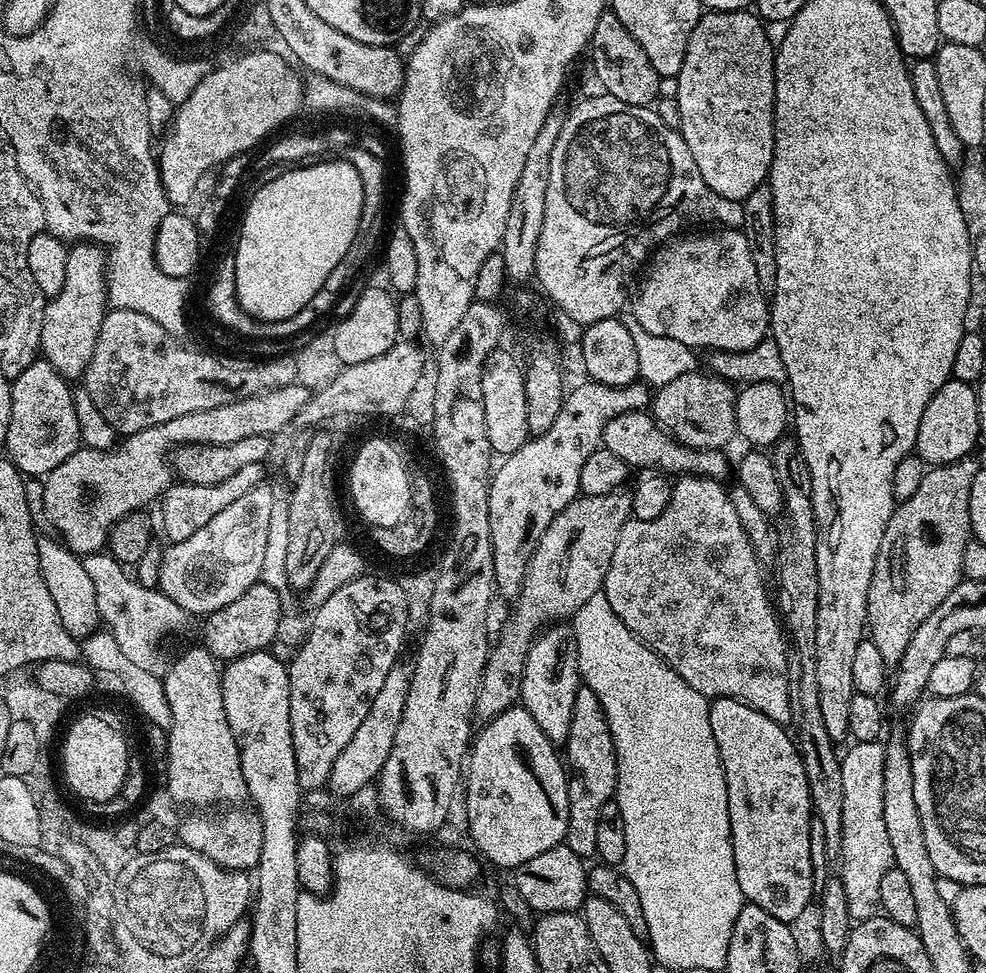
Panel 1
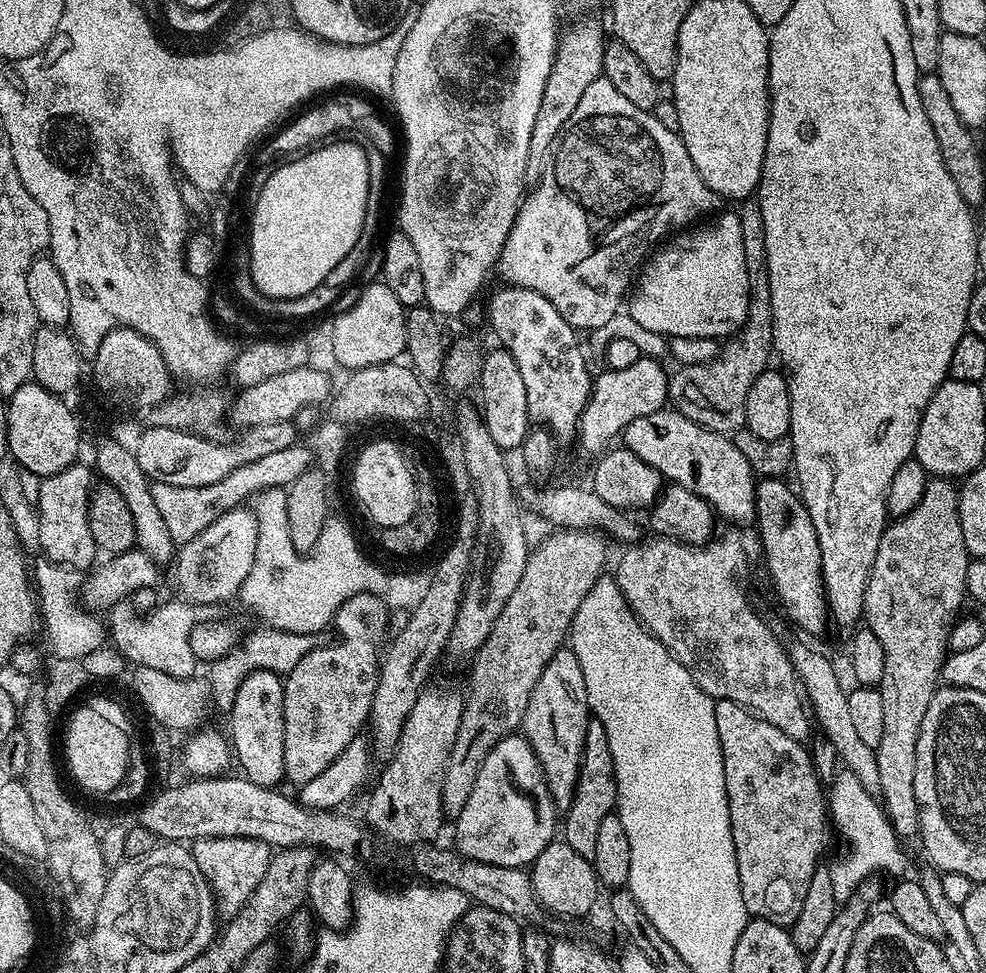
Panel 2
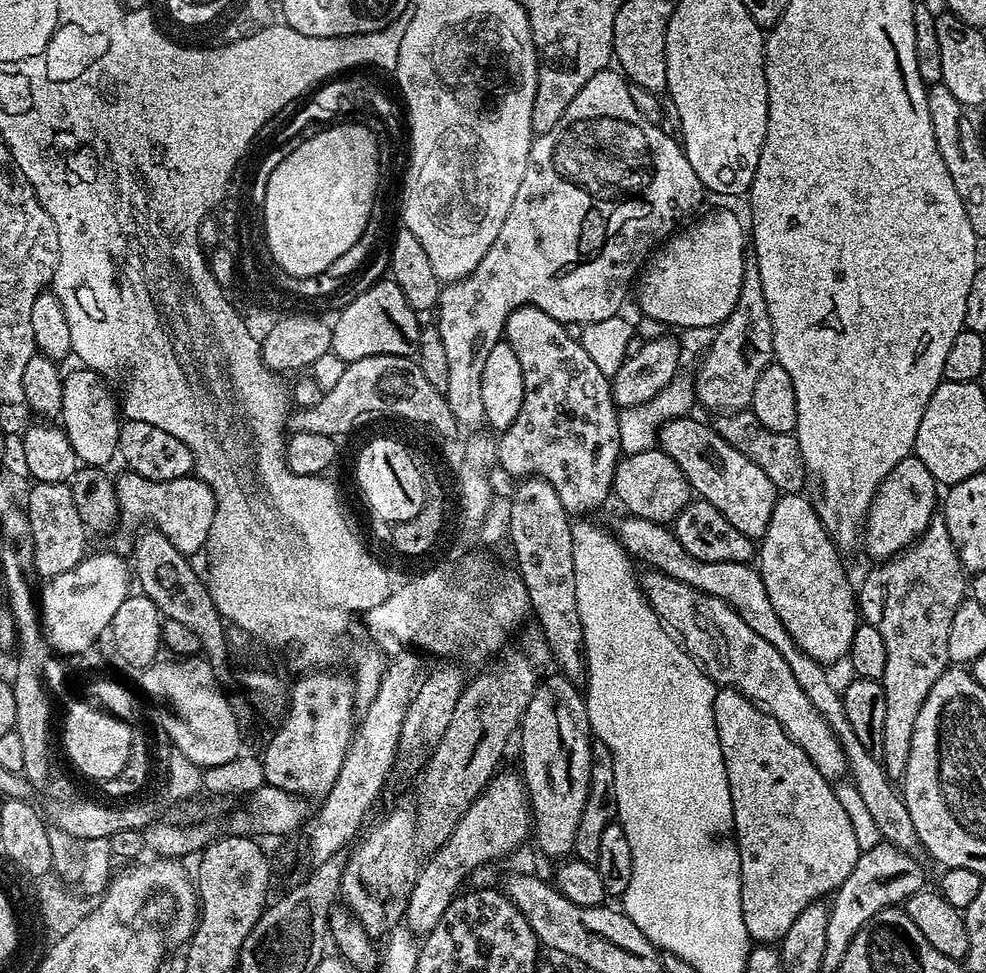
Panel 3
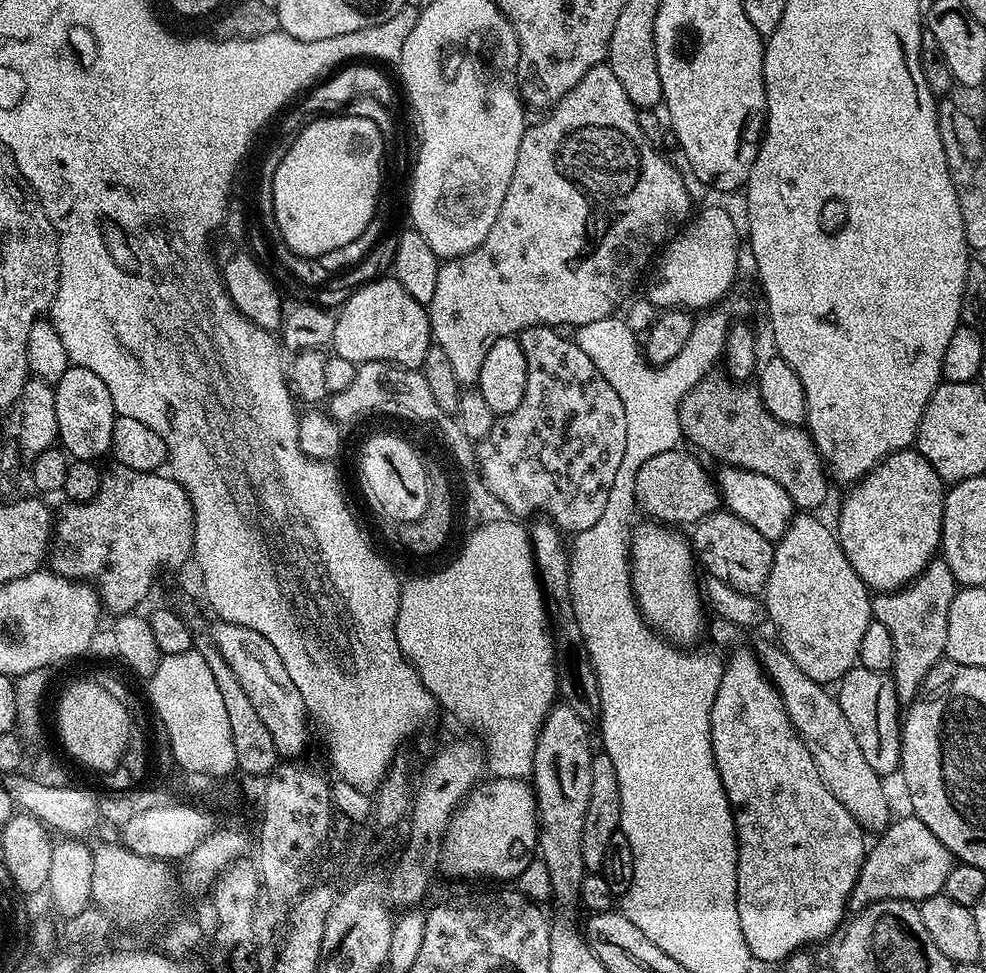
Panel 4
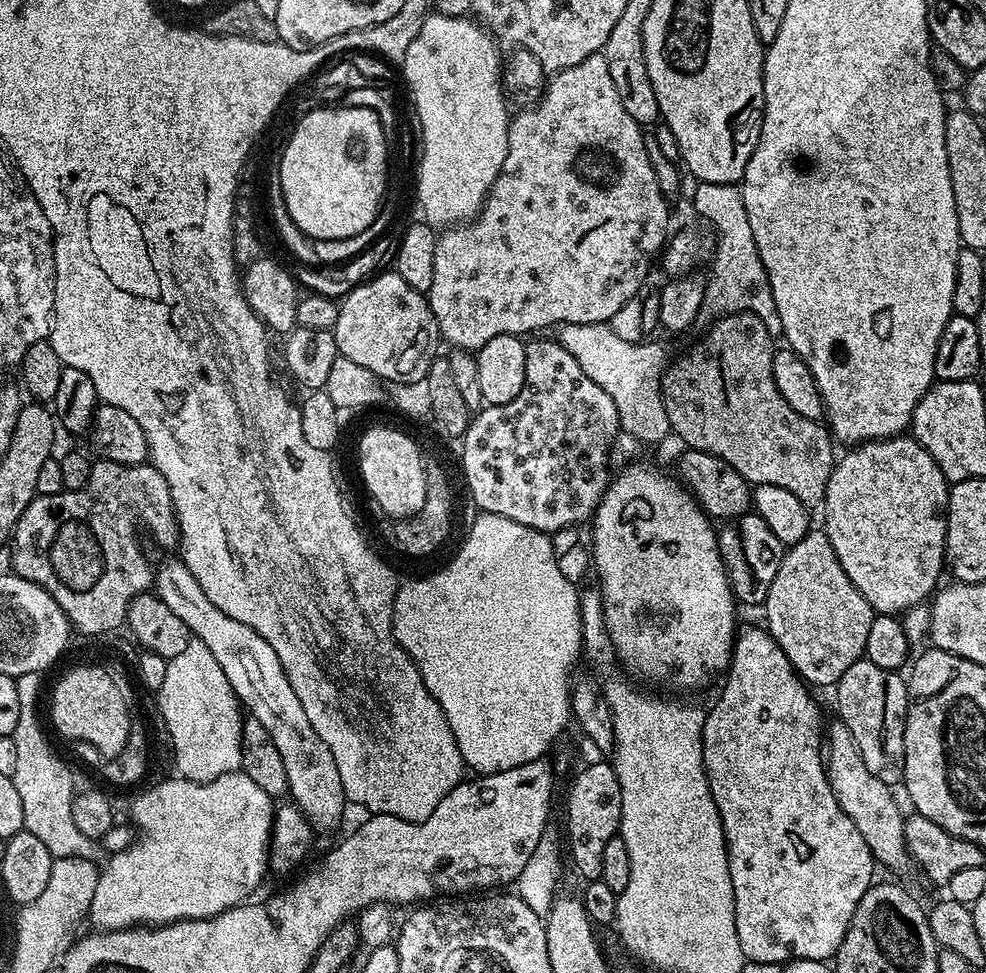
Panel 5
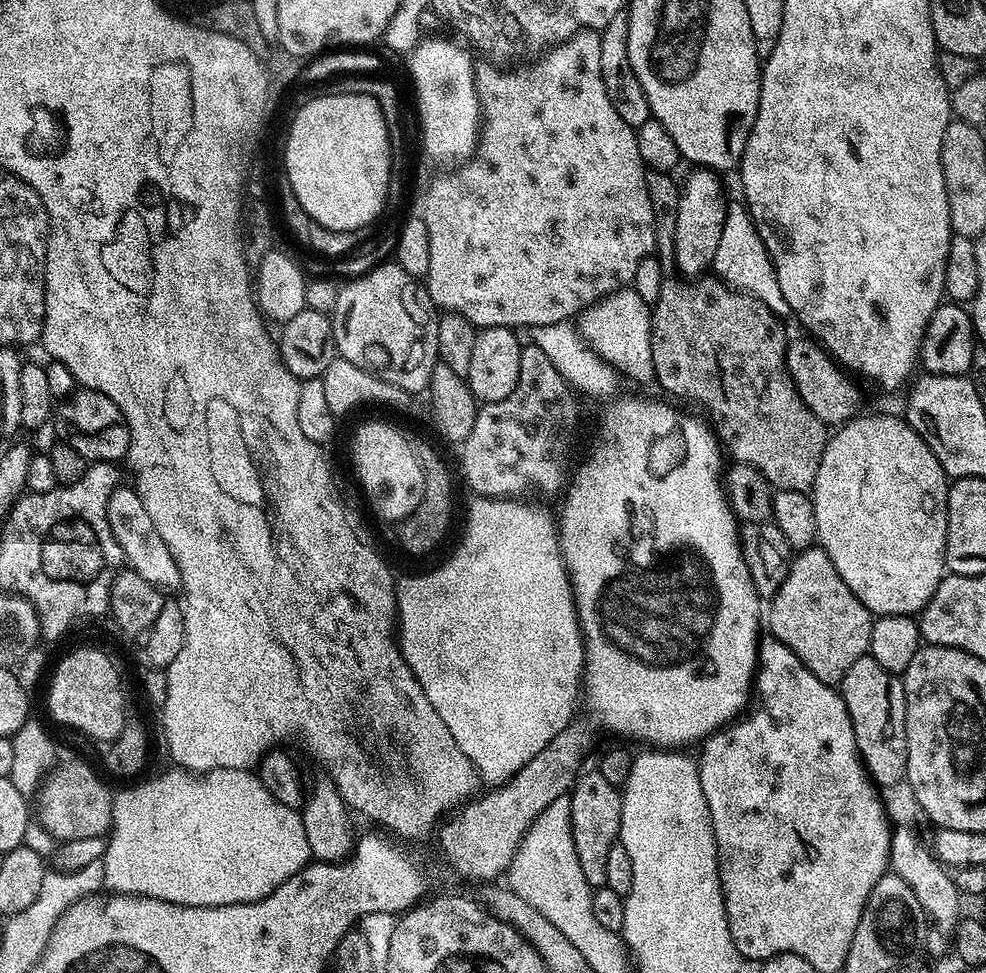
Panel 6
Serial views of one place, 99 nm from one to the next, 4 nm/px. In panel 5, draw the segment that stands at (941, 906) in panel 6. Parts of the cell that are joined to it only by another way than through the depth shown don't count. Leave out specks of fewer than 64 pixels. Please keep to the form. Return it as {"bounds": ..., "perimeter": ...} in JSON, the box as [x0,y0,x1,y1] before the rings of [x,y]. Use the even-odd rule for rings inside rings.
{"bounds":[824,718,910,872],"perimeter":[[[838,718],[833,719],[833,724],[829,723],[826,728],[824,767],[828,769],[828,781],[834,798],[838,798],[838,806],[842,806],[850,822],[858,826],[858,834],[866,838],[866,846],[870,846],[873,861],[877,865],[885,864],[896,872],[902,871],[910,864],[904,837],[905,813],[900,813],[900,808],[892,797],[893,789],[874,778],[870,770],[866,770],[866,762],[862,762],[862,754],[858,754],[858,746],[854,746],[850,730],[846,730],[846,726]]]}

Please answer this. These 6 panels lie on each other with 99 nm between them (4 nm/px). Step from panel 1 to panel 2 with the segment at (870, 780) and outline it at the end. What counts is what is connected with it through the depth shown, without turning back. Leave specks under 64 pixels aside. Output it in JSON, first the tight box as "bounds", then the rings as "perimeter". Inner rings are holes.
{"bounds":[826,768,906,904],"perimeter":[[[845,768],[837,771],[829,783],[826,798],[831,825],[835,831],[838,829],[846,846],[846,854],[841,859],[829,861],[827,865],[833,893],[840,904],[853,899],[872,878],[872,874],[886,872],[900,876],[905,873],[906,858],[900,848],[899,837],[877,797],[862,786],[862,782],[858,781],[852,771]]]}

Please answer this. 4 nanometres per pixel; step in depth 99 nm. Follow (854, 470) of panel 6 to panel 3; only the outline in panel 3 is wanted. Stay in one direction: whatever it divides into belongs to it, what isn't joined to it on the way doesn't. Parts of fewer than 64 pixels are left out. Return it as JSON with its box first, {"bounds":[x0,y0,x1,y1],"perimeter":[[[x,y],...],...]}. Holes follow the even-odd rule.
{"bounds":[862,454,938,562],"perimeter":[[[914,454],[907,456],[878,486],[868,511],[868,523],[862,537],[863,551],[873,556],[873,561],[883,562],[896,552],[908,547],[917,536],[928,529],[938,508],[938,485],[936,479],[922,466],[922,462]]]}

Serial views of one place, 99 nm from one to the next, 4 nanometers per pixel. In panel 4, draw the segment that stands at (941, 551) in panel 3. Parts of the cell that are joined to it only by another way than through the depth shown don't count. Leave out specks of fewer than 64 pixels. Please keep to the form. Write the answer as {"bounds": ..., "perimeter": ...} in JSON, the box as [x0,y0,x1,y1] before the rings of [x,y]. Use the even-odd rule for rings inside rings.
{"bounds":[872,558,958,706],"perimeter":[[[934,558],[920,572],[919,576],[907,584],[887,592],[872,596],[872,615],[886,630],[890,630],[890,639],[894,642],[894,662],[890,675],[901,705],[907,706],[920,693],[926,674],[935,664],[945,659],[946,618],[950,602],[958,585],[950,566],[943,558]]]}

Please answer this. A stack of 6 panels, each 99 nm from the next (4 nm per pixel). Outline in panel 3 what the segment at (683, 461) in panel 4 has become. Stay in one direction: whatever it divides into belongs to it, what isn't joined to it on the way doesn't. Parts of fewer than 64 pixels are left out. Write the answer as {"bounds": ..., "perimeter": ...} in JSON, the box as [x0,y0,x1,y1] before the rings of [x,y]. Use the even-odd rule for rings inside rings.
{"bounds":[612,447,694,525],"perimeter":[[[659,447],[642,450],[638,454],[621,455],[612,478],[615,499],[620,499],[624,512],[629,516],[649,519],[650,522],[671,525],[676,515],[693,499],[694,493],[686,474],[678,470],[678,464],[660,451]]]}

